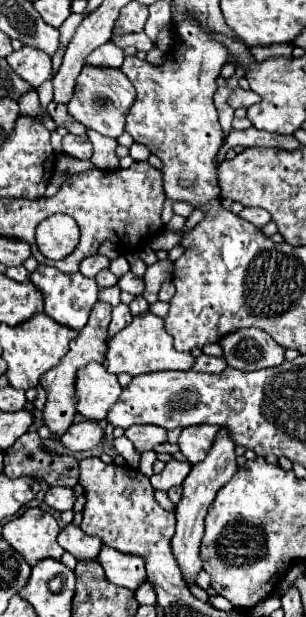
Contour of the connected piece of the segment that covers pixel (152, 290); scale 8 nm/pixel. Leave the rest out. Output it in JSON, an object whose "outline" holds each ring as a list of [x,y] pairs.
{"outline":[[[158,260],[156,264],[148,266],[146,270],[146,276],[144,276],[144,284],[146,284],[146,290],[144,290],[144,298],[148,300],[148,304],[154,304],[158,300],[158,292],[160,292],[160,286],[172,278],[172,270],[174,270],[174,264],[170,260]]]}

